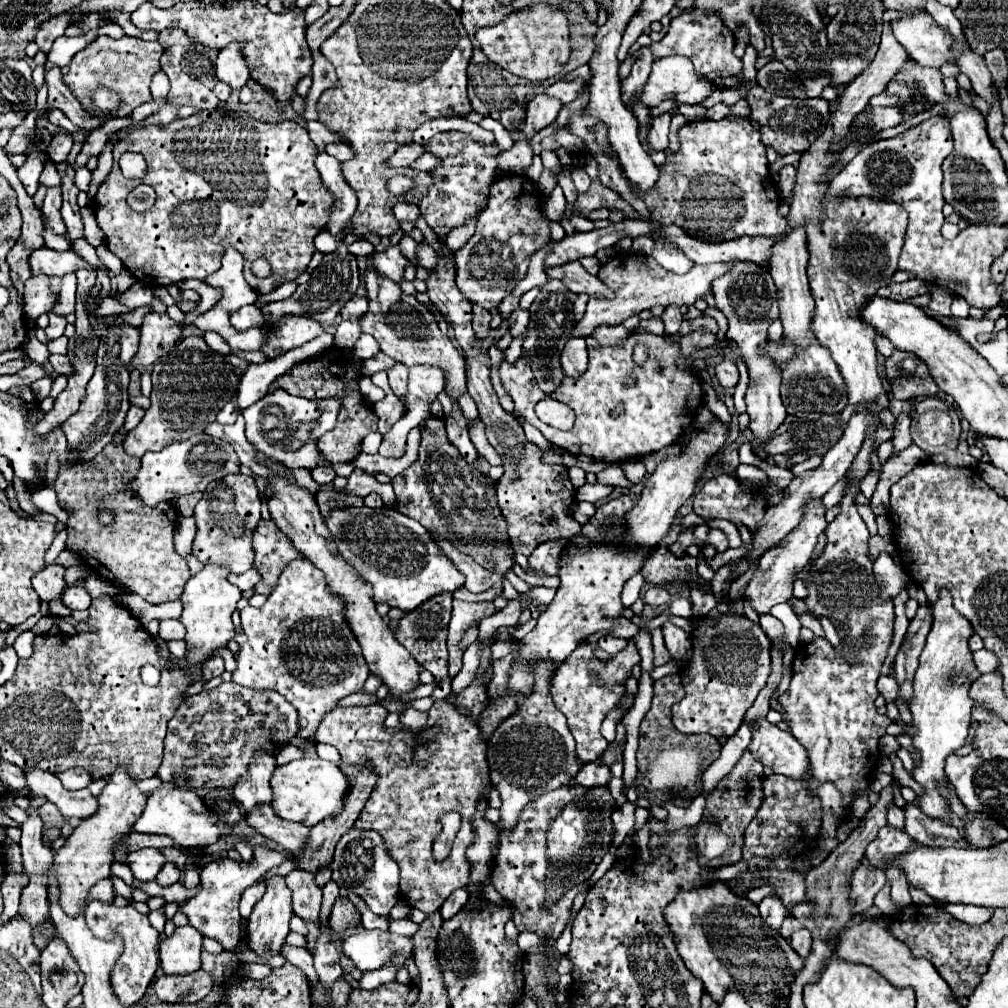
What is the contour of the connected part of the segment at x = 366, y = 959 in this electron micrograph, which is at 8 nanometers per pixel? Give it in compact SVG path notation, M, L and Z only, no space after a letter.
M360 930L358 934L352 934L346 940L342 940L342 950L362 972L380 968L388 956L398 952L400 954L398 980L402 984L410 982L410 976L404 968L404 960L406 956L412 954L412 938L402 938L390 932L384 932L382 938L380 930Z

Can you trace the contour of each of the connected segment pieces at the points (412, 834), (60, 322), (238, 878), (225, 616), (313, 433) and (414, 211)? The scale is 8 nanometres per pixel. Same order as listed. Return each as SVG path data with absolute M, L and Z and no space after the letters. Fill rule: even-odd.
M434 702L430 708L428 726L440 722L442 732L430 744L422 742L422 736L412 736L404 730L386 730L384 718L388 712L380 704L336 708L328 712L316 734L316 742L332 744L340 750L340 756L348 764L362 764L372 760L378 782L372 790L366 806L362 808L354 828L372 828L382 834L392 858L400 866L400 892L412 908L430 914L442 906L442 902L456 888L468 886L470 862L466 850L474 842L472 818L480 796L488 790L490 774L486 764L486 740L482 740L480 728L468 718L456 714L450 702ZM446 812L460 812L462 826L456 834L450 856L444 862L434 862L432 842L440 834L440 816Z
M48 312L48 316L50 316L50 324L46 328L46 336L50 340L56 340L56 338L60 338L64 334L64 328L66 328L68 322L66 322L66 316L60 316L56 312Z
M258 844L254 848L254 860L252 862L244 862L244 860L236 862L236 860L226 858L226 856L216 860L216 862L210 862L206 866L202 866L202 870L200 870L200 884L198 884L196 896L182 902L180 912L184 912L188 916L188 922L202 936L216 940L218 944L224 946L224 950L236 950L240 934L242 934L242 930L240 930L242 916L238 912L238 902L240 902L244 888L258 882L260 876L264 876L270 868L274 868L282 862L286 862L286 854L276 850L270 844Z
M206 564L204 570L200 570L196 576L192 576L182 590L182 604L184 612L178 618L186 626L186 642L190 644L190 652L186 652L188 662L192 664L204 664L206 658L212 656L212 650L224 646L234 638L234 624L232 624L232 612L236 610L238 600L242 598L242 590L228 582L230 570L226 566Z
M286 390L268 392L264 398L254 402L250 408L244 410L246 420L246 438L248 442L264 452L268 458L286 464L288 468L308 468L316 466L318 448L316 442L322 434L336 426L336 418L340 412L340 398L332 396L328 400L308 400L300 396L292 396ZM266 416L274 416L270 422L264 424Z
M406 202L396 204L396 206L392 208L392 212L394 212L394 216L396 216L398 222L416 222L416 220L420 218L420 210L418 210L418 206L414 206L414 204L406 204Z

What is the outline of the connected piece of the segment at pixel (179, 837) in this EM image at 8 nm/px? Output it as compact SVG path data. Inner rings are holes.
M160 786L148 796L148 804L138 818L136 824L132 824L134 832L142 834L166 834L170 836L180 848L188 848L192 844L212 844L218 840L218 834L226 834L226 828L214 814L210 814L196 792L184 790L184 788L172 788L172 786Z

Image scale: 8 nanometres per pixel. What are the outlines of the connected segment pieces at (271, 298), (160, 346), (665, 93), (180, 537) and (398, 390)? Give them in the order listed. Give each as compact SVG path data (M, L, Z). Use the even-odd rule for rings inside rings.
M294 281L285 282L276 290L270 292L270 294L259 295L254 305L261 308L267 303L286 299L296 291L297 286L298 285Z
M156 312L146 314L140 326L140 348L132 358L132 362L128 364L128 370L146 368L160 356L168 354L170 348L180 338L182 326L184 324L176 324L174 320L170 320L168 314L156 314Z
M668 56L652 62L652 72L640 94L640 104L654 108L662 100L676 98L678 104L698 104L714 90L712 82L696 74L684 56Z
M184 518L178 528L176 528L176 534L174 534L174 546L176 550L180 550L180 554L186 558L192 550L192 540L196 536L196 522L194 518Z
M396 362L392 368L388 368L388 378L390 378L390 388L394 394L404 402L404 392L406 392L406 378L408 378L408 368L400 362Z

